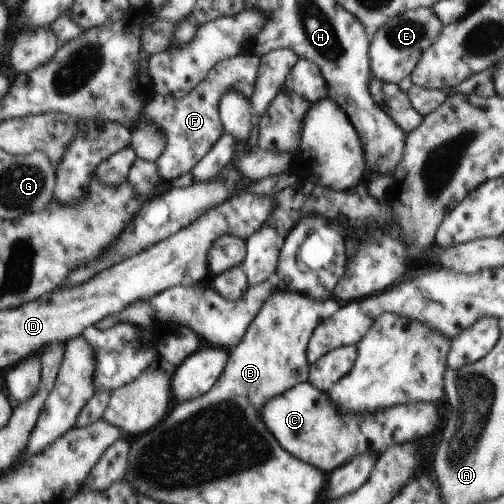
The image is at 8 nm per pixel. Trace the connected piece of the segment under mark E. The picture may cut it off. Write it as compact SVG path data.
M432 6L416 8L389 19L389 22L376 31L370 47L370 64L375 78L384 82L399 84L416 70L422 55L441 38L445 26L434 13Z

